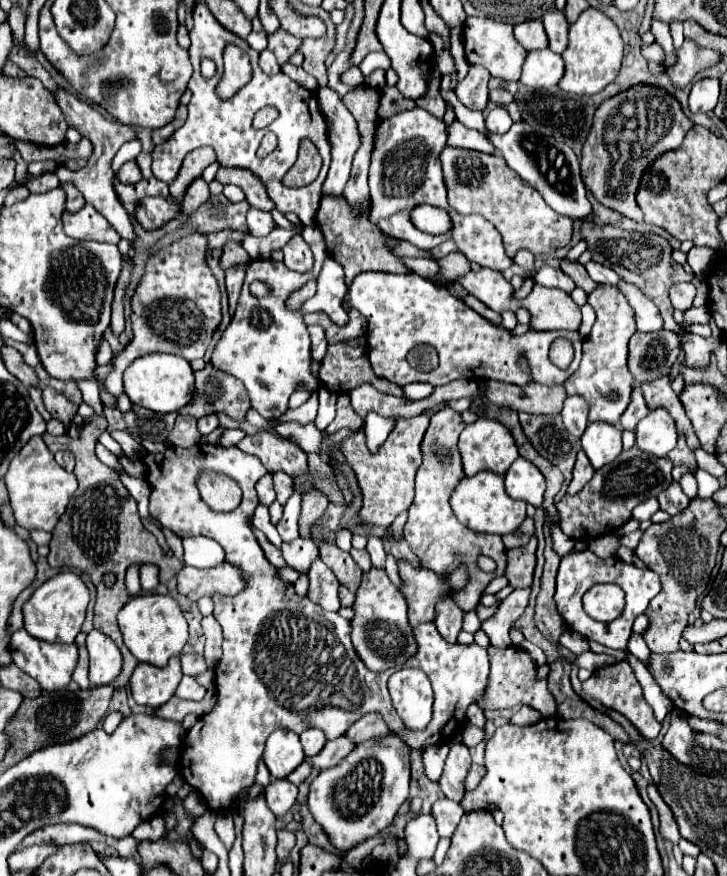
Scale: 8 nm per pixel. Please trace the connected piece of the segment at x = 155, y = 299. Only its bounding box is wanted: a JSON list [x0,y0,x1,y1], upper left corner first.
[105,233,221,395]

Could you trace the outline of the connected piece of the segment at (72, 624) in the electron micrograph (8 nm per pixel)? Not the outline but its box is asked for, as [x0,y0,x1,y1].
[23,571,89,643]

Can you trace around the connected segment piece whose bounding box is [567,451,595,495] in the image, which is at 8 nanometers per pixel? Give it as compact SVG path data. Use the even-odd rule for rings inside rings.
M581 451L581 453L577 453L577 463L575 463L573 479L571 479L571 483L569 483L567 493L569 493L569 495L579 493L579 491L585 487L585 483L589 483L589 481L591 481L593 473L595 473L595 469L593 469L593 465L589 463L587 455L585 455L583 451Z

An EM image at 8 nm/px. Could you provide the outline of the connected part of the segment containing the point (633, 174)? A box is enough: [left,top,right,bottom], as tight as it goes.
[579,85,693,221]

